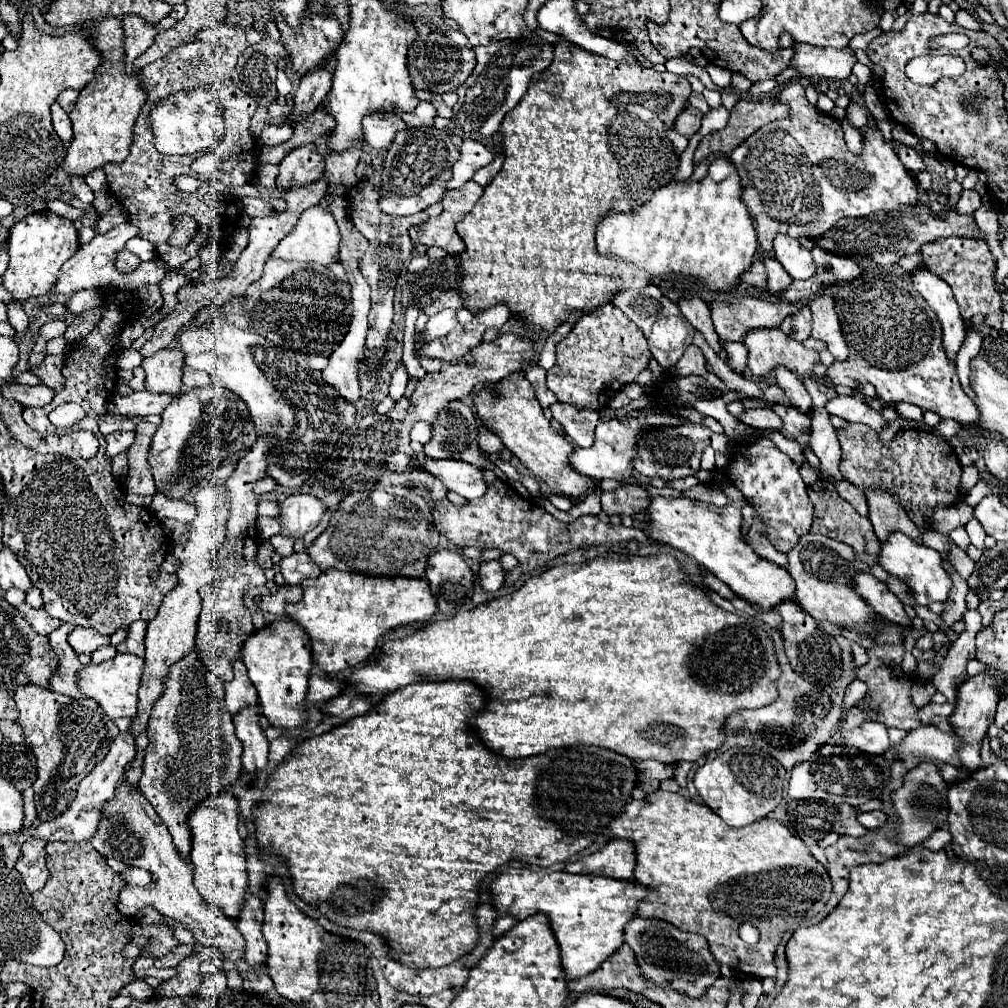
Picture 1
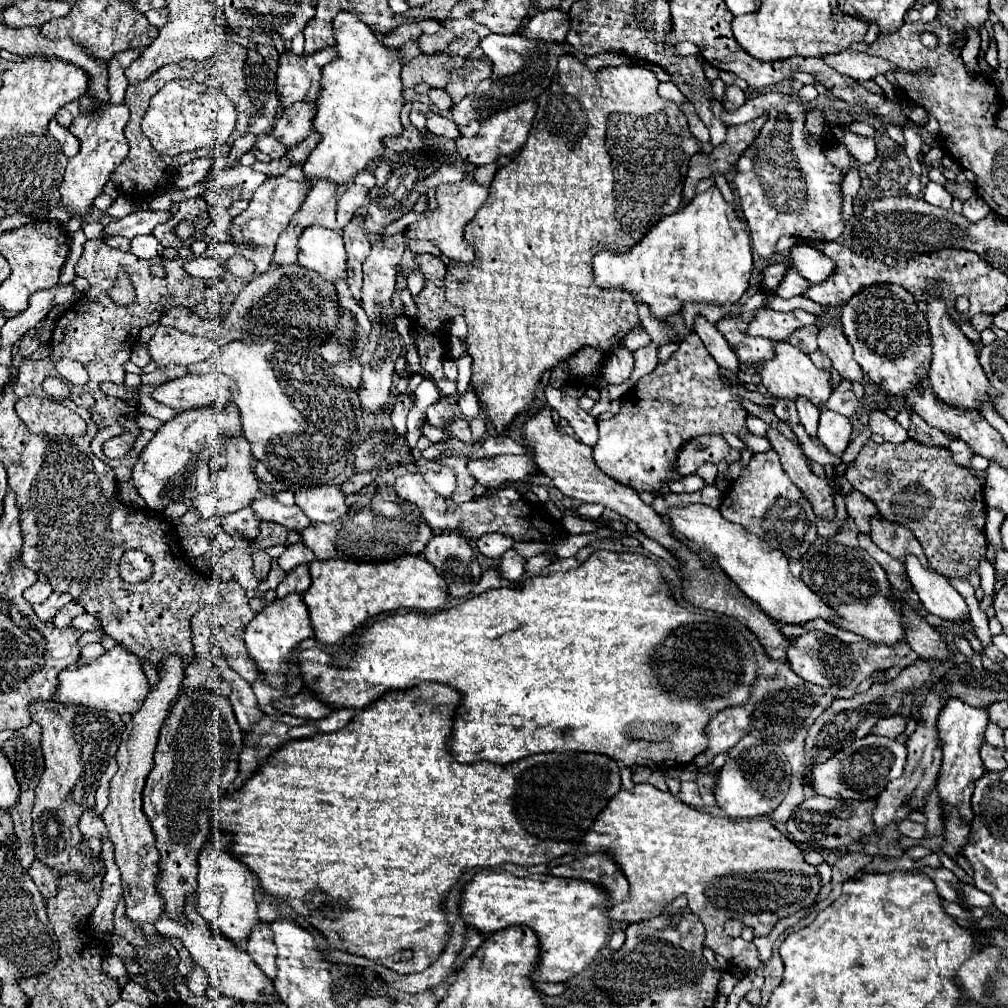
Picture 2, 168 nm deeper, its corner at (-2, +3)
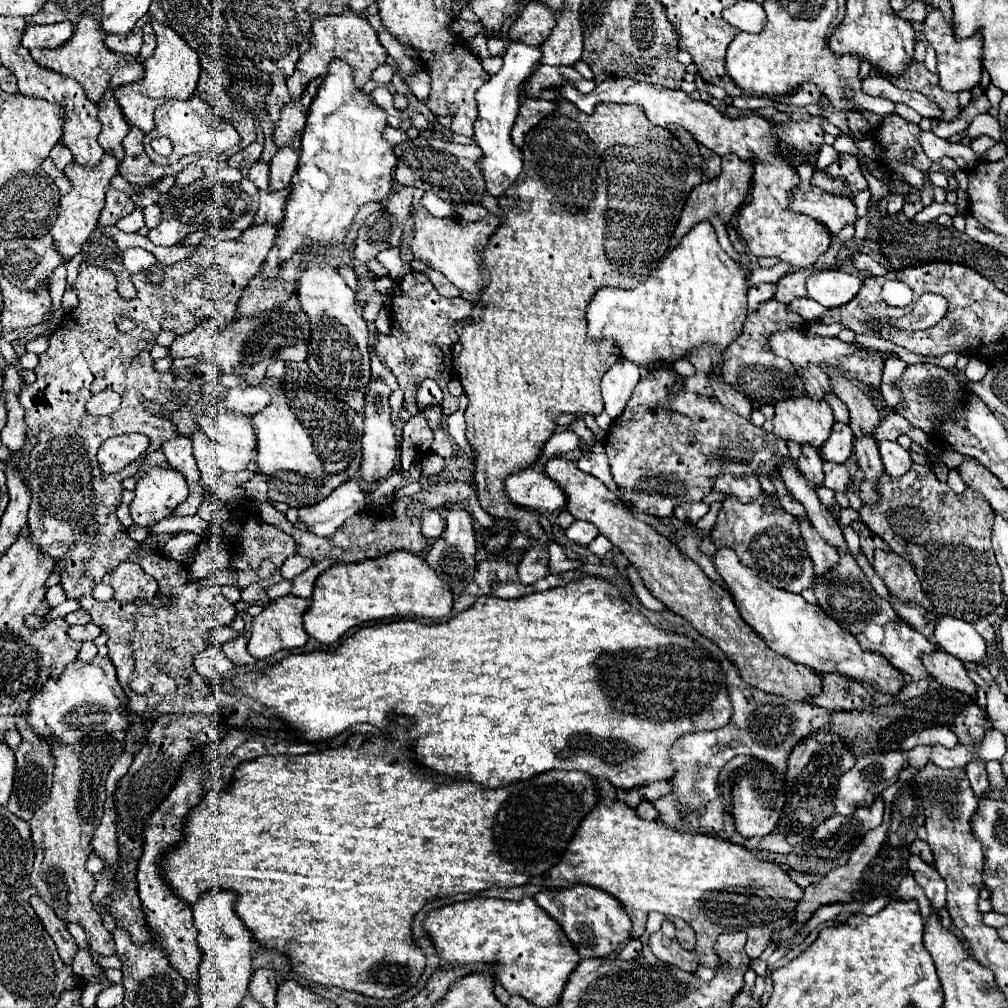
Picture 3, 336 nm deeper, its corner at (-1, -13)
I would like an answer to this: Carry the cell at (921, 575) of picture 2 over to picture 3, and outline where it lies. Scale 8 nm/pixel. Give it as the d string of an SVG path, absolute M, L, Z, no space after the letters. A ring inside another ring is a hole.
M935 616L933 636L945 652L961 662L987 662L987 642L973 628L973 624L957 620L953 616Z

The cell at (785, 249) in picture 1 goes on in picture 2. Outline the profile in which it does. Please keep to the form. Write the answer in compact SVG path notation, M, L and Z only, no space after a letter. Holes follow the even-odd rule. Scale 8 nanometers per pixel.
M796 244L788 250L790 266L798 270L810 284L824 282L836 268L834 260L828 258L822 250L816 250L806 244Z

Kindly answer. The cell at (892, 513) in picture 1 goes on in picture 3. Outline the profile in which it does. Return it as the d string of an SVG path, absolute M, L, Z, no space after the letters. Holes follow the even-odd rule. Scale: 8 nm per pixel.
M875 550L873 568L883 578L885 586L889 588L891 594L897 594L901 600L915 600L925 610L933 610L927 594L921 588L915 568L911 568L911 564L907 560L903 560L899 554Z

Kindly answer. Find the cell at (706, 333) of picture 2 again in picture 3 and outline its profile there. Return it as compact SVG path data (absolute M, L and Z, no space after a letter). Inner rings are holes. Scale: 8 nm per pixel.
M711 372L711 374L709 374L709 382L711 382L713 390L715 390L715 396L719 398L719 402L723 402L725 408L731 408L733 412L741 414L743 418L749 418L753 406L751 406L751 402L749 402L743 394L739 394L739 392L737 392L729 382L725 382L717 372Z

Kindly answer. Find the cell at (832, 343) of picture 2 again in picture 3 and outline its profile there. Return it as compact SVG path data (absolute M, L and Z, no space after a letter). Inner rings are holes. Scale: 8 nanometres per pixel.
M837 368L829 370L829 382L831 382L831 390L849 408L849 414L851 414L849 426L853 428L855 436L873 434L875 428L879 426L881 416L879 416L879 410L873 406L873 402L865 396L865 392Z

